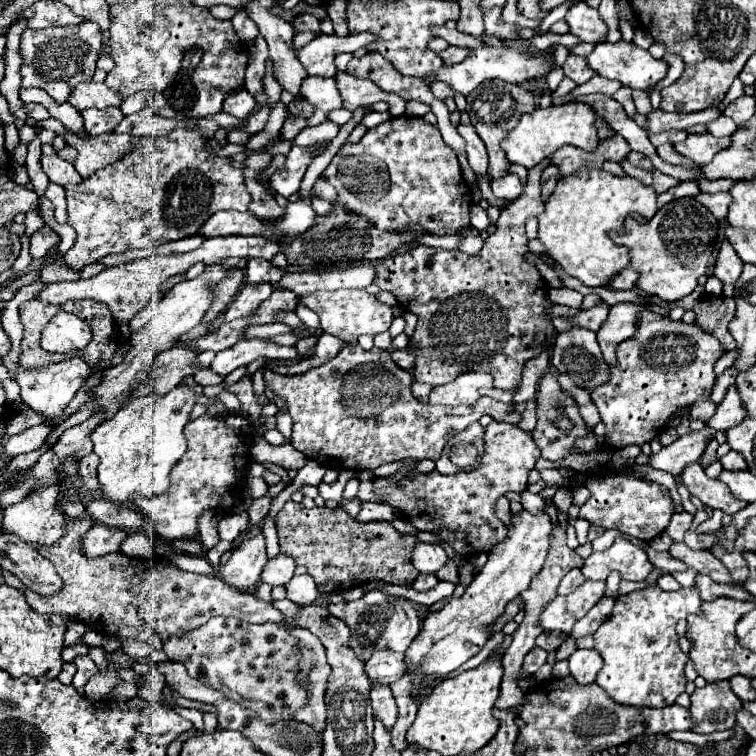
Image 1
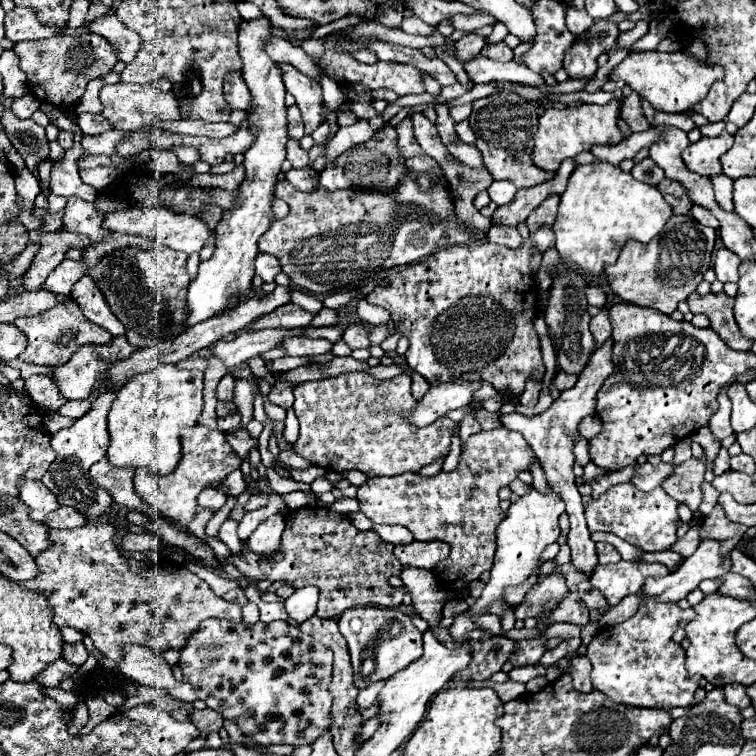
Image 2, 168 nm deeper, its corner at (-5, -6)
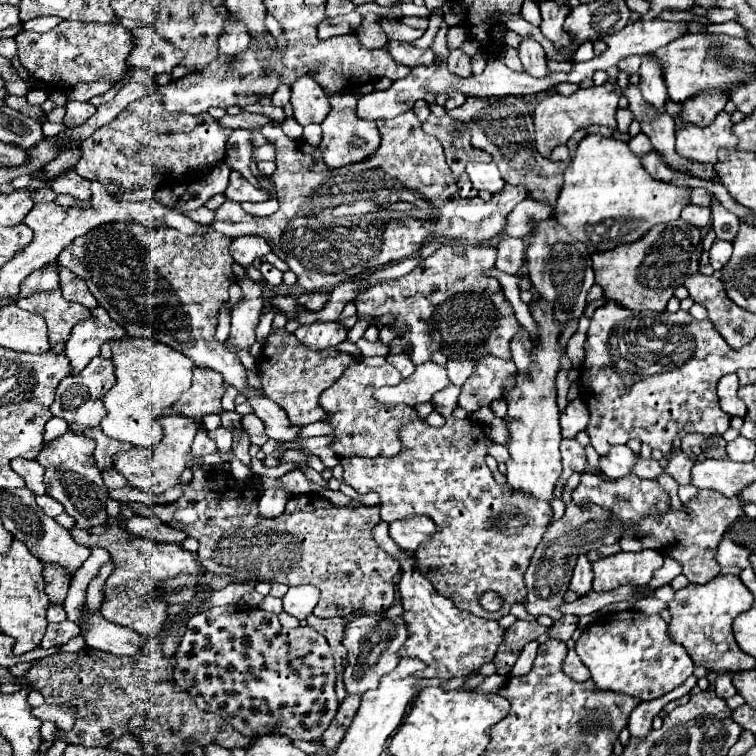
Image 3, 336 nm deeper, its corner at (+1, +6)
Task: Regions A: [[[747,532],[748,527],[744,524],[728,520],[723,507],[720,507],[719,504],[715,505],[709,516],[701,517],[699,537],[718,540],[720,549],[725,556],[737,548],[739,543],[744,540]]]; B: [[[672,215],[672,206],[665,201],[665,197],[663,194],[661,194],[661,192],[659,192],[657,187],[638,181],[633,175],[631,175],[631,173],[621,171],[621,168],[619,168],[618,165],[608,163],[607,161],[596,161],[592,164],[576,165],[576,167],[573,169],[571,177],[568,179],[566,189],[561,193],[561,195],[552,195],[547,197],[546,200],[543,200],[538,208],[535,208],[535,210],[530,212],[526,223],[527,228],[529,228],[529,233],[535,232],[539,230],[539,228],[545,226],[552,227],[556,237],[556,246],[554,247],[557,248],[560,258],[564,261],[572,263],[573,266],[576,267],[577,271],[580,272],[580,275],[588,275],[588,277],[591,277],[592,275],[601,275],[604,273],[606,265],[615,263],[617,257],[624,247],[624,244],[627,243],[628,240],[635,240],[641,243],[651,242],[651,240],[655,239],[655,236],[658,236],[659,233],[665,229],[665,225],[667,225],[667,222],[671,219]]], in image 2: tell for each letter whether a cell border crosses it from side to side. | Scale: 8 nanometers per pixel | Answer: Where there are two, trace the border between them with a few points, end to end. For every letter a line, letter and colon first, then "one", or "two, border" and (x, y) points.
A: one
B: two, border (560, 195), (557, 214), (552, 226)

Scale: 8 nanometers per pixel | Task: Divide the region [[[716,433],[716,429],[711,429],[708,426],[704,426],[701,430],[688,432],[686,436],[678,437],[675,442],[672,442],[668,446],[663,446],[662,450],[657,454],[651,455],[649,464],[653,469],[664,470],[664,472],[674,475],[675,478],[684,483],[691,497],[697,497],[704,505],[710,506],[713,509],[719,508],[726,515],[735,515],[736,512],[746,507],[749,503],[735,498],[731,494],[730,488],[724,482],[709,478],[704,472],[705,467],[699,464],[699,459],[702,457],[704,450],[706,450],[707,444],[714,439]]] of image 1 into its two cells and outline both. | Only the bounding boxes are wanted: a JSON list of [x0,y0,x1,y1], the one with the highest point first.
[[651,426,717,479],[678,461,749,515]]

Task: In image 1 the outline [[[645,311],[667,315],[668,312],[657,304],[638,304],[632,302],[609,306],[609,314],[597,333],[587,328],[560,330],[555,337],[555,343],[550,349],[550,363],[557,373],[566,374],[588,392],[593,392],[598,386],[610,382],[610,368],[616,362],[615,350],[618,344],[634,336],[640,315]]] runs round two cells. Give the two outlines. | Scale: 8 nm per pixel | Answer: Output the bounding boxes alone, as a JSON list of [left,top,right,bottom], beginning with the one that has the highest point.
[[597,302,668,365],[550,328,611,392]]

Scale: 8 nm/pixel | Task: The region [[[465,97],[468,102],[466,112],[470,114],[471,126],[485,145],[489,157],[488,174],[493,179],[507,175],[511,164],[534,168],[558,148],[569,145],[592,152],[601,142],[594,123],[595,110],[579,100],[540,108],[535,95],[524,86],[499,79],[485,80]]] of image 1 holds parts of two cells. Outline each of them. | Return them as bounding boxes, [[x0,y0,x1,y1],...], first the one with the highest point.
[[465,79,538,179],[501,100,601,169]]

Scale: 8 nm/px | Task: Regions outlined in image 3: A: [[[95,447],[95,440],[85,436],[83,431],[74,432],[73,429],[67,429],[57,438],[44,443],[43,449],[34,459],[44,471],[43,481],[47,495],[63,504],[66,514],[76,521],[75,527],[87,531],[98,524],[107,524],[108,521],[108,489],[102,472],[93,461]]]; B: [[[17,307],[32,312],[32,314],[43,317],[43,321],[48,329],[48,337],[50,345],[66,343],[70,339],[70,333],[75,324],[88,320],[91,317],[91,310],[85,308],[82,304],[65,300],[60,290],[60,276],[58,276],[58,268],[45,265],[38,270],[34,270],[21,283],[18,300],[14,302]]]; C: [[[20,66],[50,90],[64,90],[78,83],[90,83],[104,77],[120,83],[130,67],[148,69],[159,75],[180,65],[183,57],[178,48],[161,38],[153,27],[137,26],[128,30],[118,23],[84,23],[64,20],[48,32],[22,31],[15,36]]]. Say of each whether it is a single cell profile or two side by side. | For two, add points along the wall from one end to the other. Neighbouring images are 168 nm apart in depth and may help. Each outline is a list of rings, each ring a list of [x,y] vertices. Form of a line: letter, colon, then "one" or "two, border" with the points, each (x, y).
A: one
B: two, border (59, 289), (38, 291), (18, 299)
C: two, border (130, 31), (129, 51), (125, 56), (125, 62), (129, 67)

